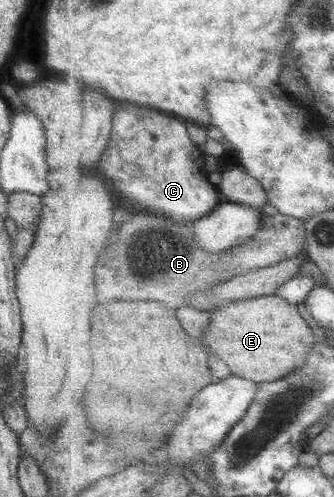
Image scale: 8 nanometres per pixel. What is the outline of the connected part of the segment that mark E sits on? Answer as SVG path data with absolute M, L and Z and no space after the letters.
M278 293L228 303L225 309L213 313L211 327L205 335L205 345L213 351L211 354L227 361L235 375L259 384L295 373L307 363L317 341L313 327L301 315L299 307Z

